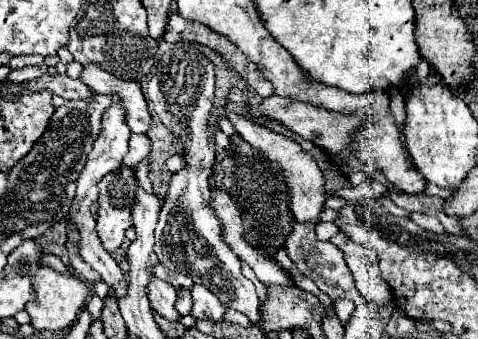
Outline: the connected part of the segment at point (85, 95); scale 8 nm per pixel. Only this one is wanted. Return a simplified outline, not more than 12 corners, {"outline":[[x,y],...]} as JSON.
{"outline":[[42,75],[24,83],[24,91],[50,89],[72,99],[90,99],[94,91],[68,75]]}

